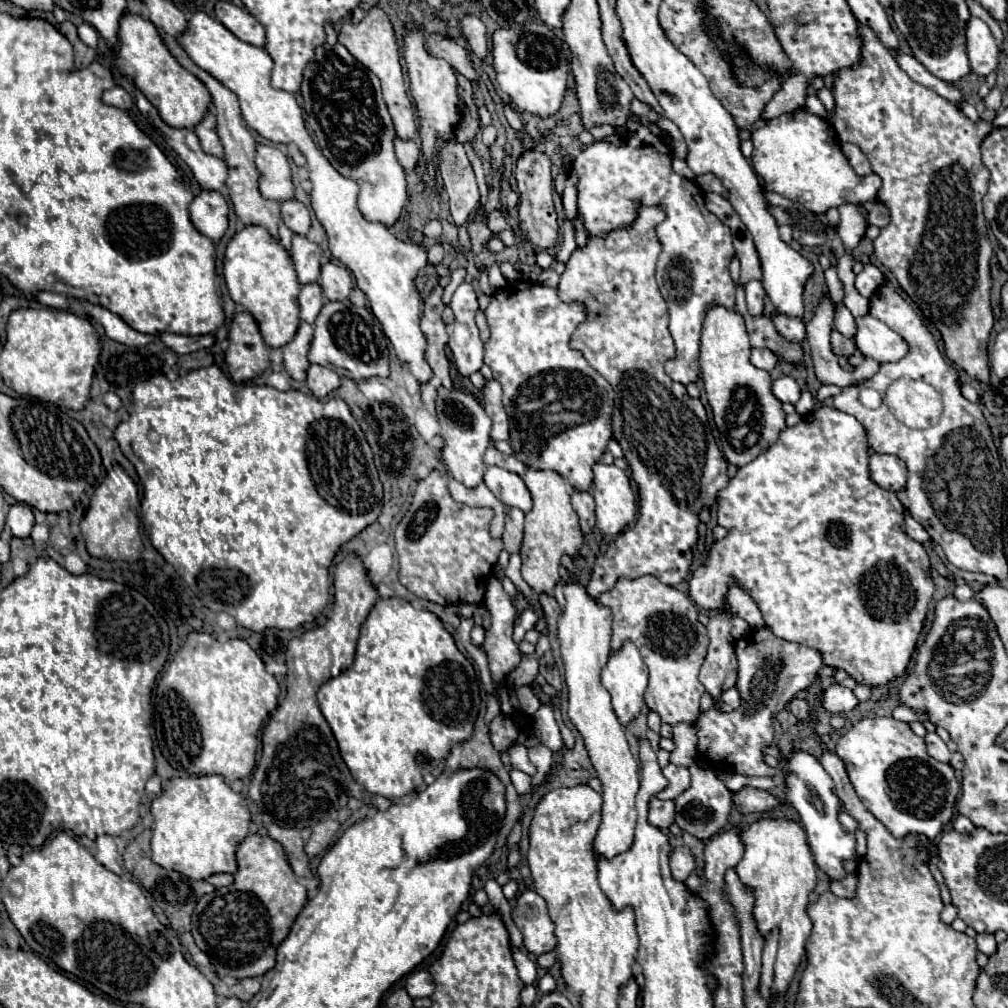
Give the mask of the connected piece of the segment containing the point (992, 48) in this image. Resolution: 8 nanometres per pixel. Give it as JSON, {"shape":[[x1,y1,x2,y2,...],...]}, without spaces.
{"shape":[[971,17,967,23,967,57,971,71,985,77,999,65,999,47,989,27,979,19]]}

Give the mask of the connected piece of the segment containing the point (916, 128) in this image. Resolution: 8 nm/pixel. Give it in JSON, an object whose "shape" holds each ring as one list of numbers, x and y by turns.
{"shape":[[857,23,857,33,863,43,861,63,837,71,831,87,835,111,829,113,829,117,839,141,849,141,861,147,871,161,873,173,883,179,883,187,877,191,875,199,889,209,891,221,873,241,873,255,897,279,899,287,911,297,923,317,937,327,945,343,945,355,969,377,989,381,987,339,993,327,989,259,993,249,987,239,987,221,981,209,981,197,985,195,989,181,989,169,981,161,981,143,993,125,985,119,979,123,971,121,957,105,909,79,891,57,889,49,877,39,875,31]]}

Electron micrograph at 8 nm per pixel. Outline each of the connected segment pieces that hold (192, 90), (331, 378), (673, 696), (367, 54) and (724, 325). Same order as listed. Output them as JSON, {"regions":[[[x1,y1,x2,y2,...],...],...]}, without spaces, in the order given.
{"regions":[[[125,13,119,19,119,47,111,51,113,67,123,75,131,77,135,87,145,93,145,97,157,107,161,119,171,127,189,127,193,129,205,115,211,95,207,87,187,69,183,69,177,59,169,53,161,41,157,29,151,21,145,21,141,15]],[[311,365,307,369,307,387,313,391,315,397,325,397,329,395,333,389,339,387,339,375,329,369,329,367,321,367,321,365]],[[641,575,637,579,619,579,613,589,597,597,597,603,609,607,613,613,611,649,617,651,625,641,631,641,649,667,647,707,659,713,661,721,671,727,677,723,693,723,699,715,699,699,705,693,697,675,707,655,709,639,707,629,697,619,699,611,691,597,675,587,663,585,653,575]],[[371,7,359,25,343,23,343,29,339,31,339,41,349,49,349,53,359,63,363,63,367,69,371,69,379,77,381,87,383,87,383,99,389,107,389,115,393,119,397,135,401,139,413,139,415,129,417,129,415,111,413,111,411,99,407,97,407,87,403,81,403,71,401,71,401,63,399,63,399,53,397,53,399,47,397,47,393,27,391,27,387,15,379,7]],[[711,307,701,335,701,377,721,433,723,453,735,467,743,467,767,451,785,429,785,413,781,401,771,393,769,373,753,367,749,355,751,345,741,315,725,307]]]}

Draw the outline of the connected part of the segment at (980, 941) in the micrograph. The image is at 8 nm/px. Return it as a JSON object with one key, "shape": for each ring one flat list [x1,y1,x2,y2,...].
{"shape":[[981,933,981,935,975,937,975,941,977,941,977,949,979,949,981,953,985,953,985,955,993,955,995,949,997,949,995,937,993,937,991,933]]}

